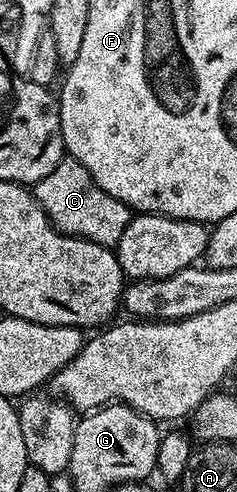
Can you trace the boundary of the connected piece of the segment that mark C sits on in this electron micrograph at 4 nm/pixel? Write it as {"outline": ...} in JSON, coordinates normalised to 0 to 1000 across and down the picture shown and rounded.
{"outline":[[[283,317],[253,327],[245,341],[228,341],[228,350],[211,350],[211,358],[148,372],[143,400],[241,467],[460,504],[481,504],[498,488],[515,488],[515,472],[532,472],[532,455],[549,455],[565,439],[561,429],[515,415],[515,407],[481,407],[464,390],[430,390],[430,382],[397,374],[380,350],[363,350],[329,325]]]}

